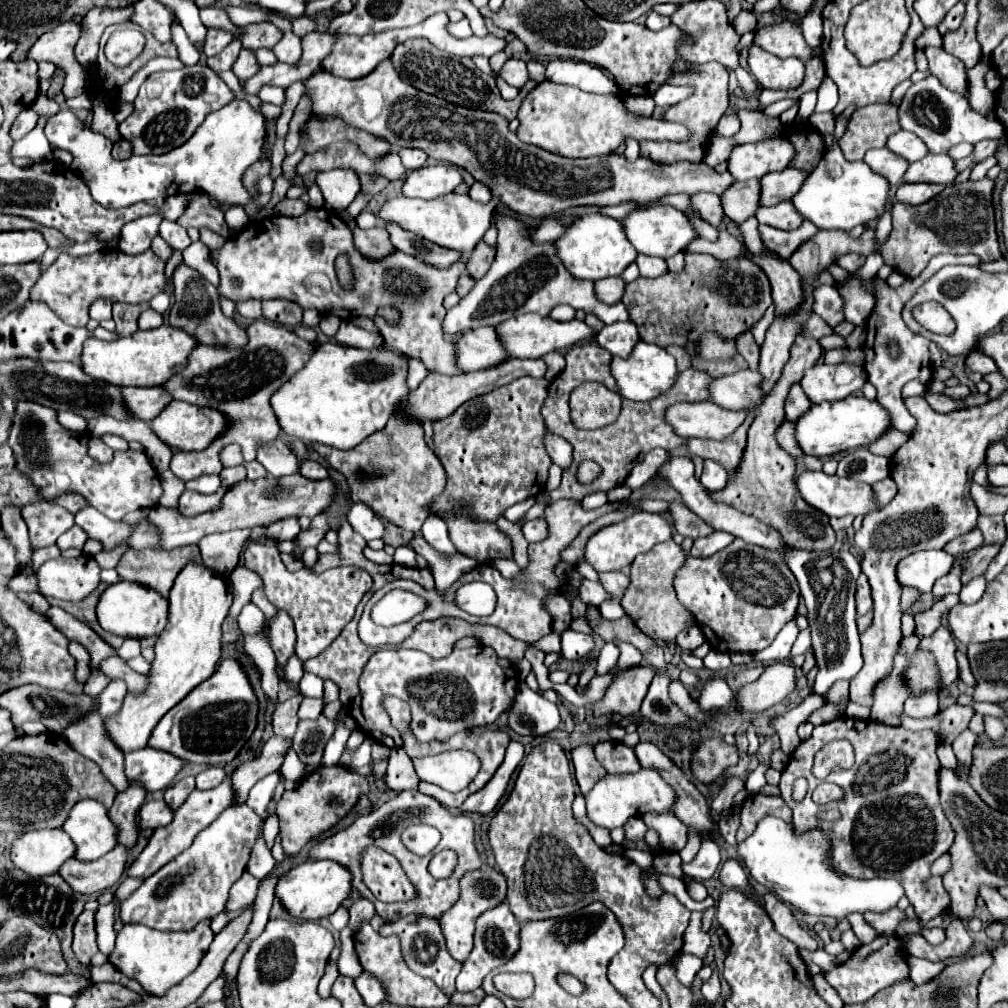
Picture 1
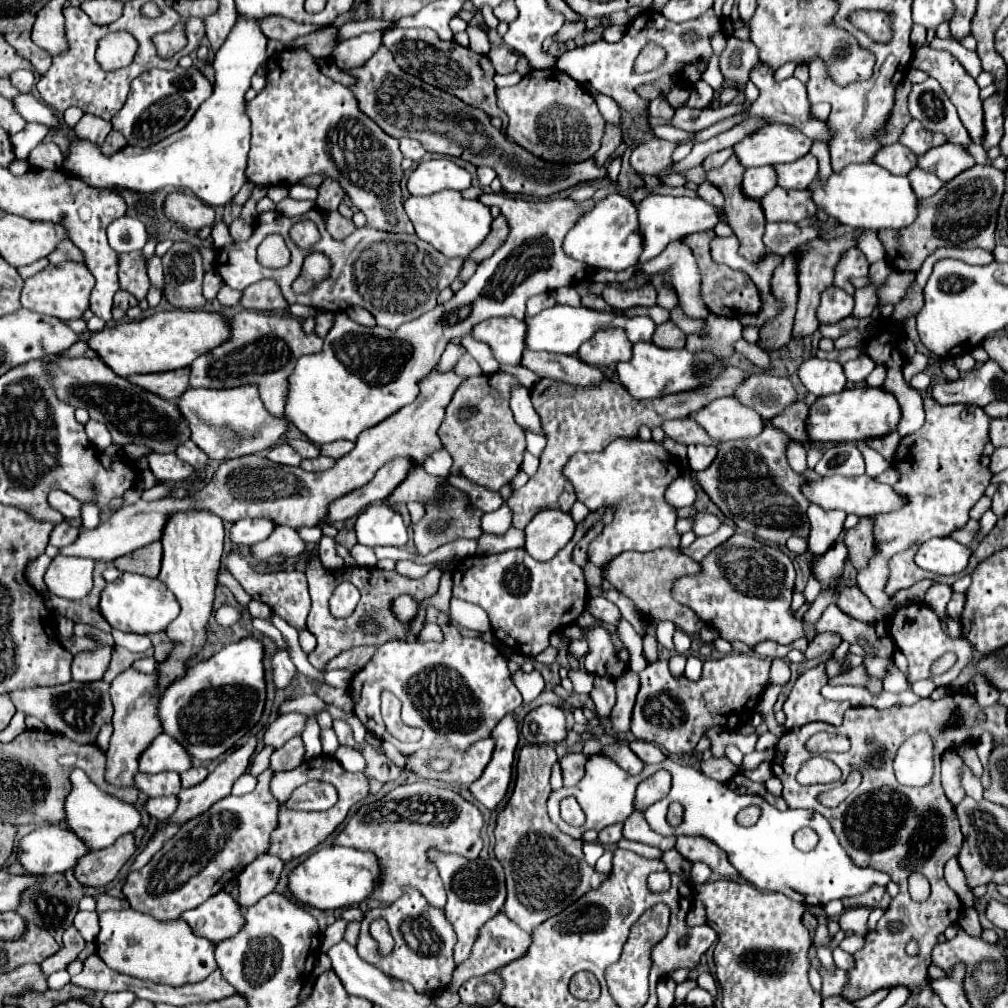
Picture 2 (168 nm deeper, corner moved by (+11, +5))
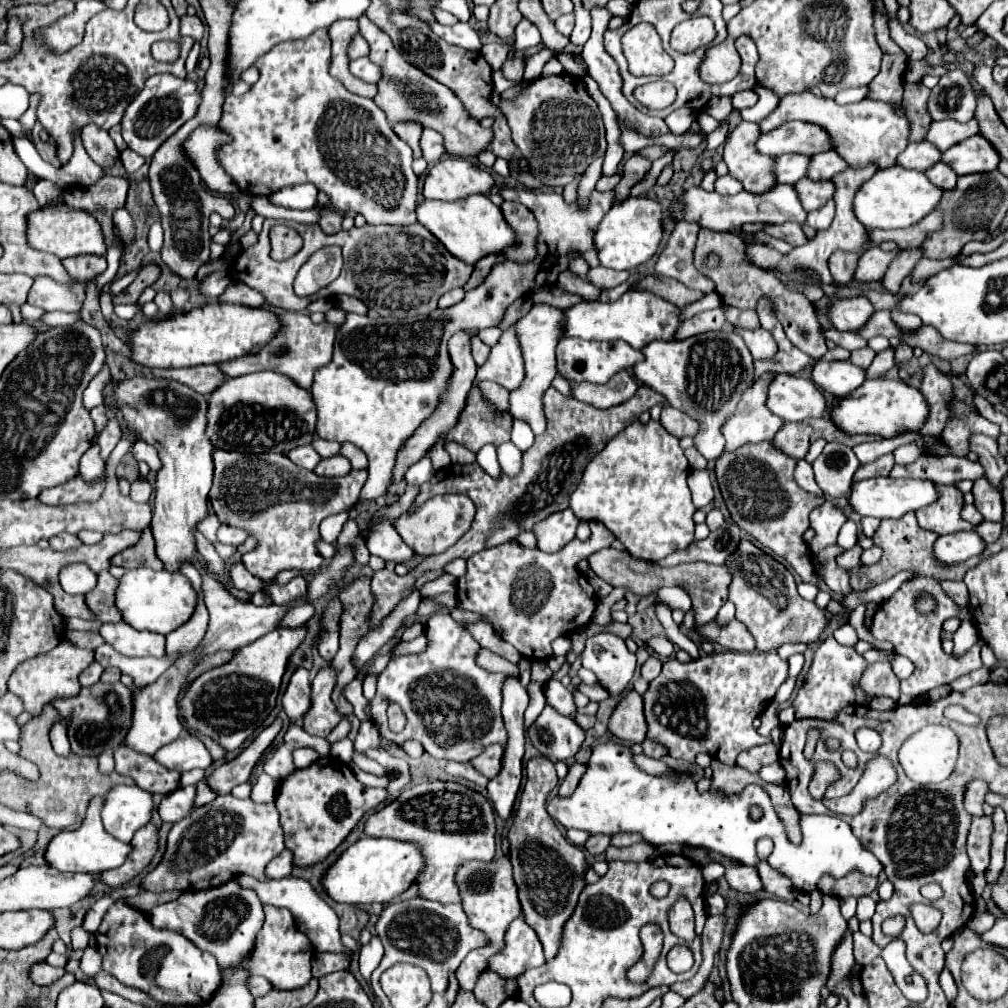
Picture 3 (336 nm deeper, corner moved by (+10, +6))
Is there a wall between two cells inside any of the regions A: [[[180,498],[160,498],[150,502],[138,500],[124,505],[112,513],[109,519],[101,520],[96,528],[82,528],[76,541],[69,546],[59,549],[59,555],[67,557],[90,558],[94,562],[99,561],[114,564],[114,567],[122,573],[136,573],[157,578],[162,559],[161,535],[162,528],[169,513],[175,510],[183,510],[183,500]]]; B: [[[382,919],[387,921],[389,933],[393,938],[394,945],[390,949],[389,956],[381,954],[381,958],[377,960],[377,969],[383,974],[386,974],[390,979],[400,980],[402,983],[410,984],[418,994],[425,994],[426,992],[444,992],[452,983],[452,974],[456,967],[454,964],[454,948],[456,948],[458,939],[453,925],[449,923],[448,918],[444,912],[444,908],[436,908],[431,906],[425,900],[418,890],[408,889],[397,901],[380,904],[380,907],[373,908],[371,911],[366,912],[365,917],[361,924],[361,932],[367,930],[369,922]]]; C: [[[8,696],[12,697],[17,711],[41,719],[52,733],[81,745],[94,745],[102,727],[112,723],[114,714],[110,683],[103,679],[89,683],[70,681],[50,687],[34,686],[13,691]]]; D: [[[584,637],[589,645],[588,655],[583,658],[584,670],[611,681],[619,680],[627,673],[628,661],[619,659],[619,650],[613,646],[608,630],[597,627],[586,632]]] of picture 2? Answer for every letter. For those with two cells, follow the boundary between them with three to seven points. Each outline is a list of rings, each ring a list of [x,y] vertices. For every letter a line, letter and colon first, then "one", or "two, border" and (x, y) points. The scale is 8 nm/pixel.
A: two, border (159, 541), (146, 543), (141, 547), (120, 555), (111, 562)
B: one
C: one
D: one

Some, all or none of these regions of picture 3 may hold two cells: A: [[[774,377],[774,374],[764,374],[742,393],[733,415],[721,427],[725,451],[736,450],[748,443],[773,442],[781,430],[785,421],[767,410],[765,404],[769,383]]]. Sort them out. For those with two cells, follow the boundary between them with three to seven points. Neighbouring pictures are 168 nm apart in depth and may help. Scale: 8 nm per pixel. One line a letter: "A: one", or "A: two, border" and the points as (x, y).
A: one

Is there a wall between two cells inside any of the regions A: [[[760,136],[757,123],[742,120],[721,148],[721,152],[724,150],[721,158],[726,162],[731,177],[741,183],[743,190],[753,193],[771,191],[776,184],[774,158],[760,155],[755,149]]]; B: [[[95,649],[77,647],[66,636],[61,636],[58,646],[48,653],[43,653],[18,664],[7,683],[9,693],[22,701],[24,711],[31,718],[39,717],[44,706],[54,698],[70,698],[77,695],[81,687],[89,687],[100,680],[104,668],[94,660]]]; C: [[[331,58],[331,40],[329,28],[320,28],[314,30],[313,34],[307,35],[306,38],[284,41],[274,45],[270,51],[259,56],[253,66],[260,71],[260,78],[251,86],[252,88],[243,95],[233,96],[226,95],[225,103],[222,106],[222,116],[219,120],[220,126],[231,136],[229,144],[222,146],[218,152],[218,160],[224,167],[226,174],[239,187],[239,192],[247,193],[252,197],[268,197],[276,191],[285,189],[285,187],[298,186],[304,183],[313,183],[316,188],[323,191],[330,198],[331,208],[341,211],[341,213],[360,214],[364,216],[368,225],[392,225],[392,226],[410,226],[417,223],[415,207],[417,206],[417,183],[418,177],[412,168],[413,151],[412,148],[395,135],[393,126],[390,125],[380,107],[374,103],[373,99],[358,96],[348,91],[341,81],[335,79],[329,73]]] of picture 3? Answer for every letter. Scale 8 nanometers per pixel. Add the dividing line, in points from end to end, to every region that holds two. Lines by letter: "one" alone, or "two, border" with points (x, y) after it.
A: one
B: two, border (94, 661), (77, 677), (81, 686)
C: one

